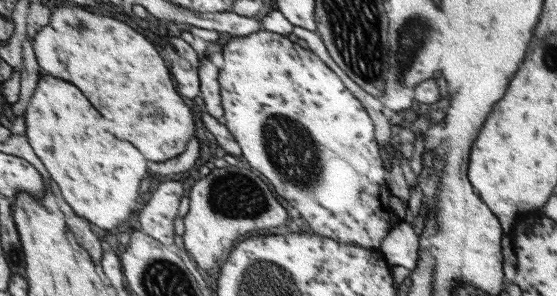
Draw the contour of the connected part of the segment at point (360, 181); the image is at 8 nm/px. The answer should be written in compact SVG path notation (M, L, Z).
M264 29L259 32L256 32L255 34L251 34L251 36L240 36L240 37L234 36L234 38L231 39L224 46L223 55L225 58L225 66L223 67L223 69L221 69L220 78L221 78L221 84L223 84L222 94L225 100L224 106L225 106L225 110L227 110L226 112L227 126L229 126L229 128L231 128L231 132L233 132L233 134L237 136L237 140L241 143L241 146L243 147L243 150L245 152L245 154L243 155L247 160L249 160L249 162L251 162L251 166L255 166L257 170L261 170L261 172L263 172L263 174L265 174L265 176L267 176L267 178L269 178L269 180L271 180L271 182L273 182L273 184L277 186L277 190L279 190L279 194L281 194L283 198L287 198L287 200L289 200L289 202L293 204L293 207L299 208L299 212L302 217L305 216L304 218L305 224L311 230L311 232L324 236L325 238L336 239L337 242L356 244L357 246L363 246L365 249L368 250L379 250L380 247L382 246L383 239L394 228L394 225L397 225L398 223L393 224L391 219L393 215L393 212L390 210L389 207L389 196L391 196L391 194L387 187L388 186L387 176L390 176L390 173L387 172L385 168L383 168L383 160L381 160L381 152L379 152L379 150L381 150L382 148L379 148L379 144L377 144L378 140L375 140L376 125L373 122L373 119L371 115L368 113L368 111L365 112L367 108L366 107L363 108L363 106L361 106L361 102L359 102L359 100L357 100L357 98L355 98L354 96L351 96L351 92L349 92L349 90L345 88L345 84L341 82L341 78L339 78L339 76L337 76L337 74L335 74L335 72L333 72L333 70L331 70L331 68L329 68L329 66L327 66L327 64L325 64L325 62L323 62L323 60L321 60L319 56L317 56L317 54L311 52L311 50L309 49L303 48L301 44L293 42L291 38L285 36L284 34L277 34L271 30Z

